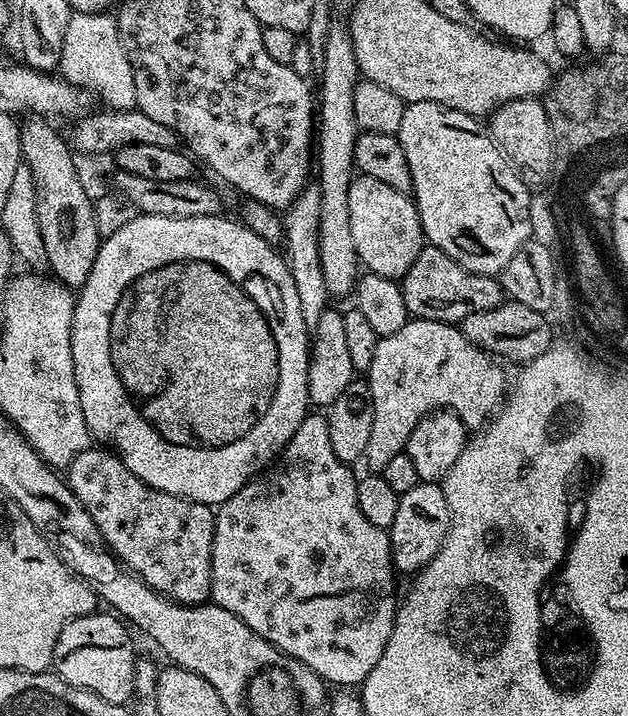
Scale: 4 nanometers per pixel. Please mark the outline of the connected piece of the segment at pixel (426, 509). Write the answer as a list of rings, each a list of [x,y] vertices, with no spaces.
[[[439,483],[414,486],[414,490],[400,493],[398,514],[394,514],[394,522],[390,529],[392,537],[392,563],[397,573],[415,574],[432,561],[434,554],[443,546],[450,526],[450,510],[446,506],[446,494]]]

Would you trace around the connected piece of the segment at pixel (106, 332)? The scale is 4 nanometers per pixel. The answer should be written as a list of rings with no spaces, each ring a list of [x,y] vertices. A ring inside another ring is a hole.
[[[137,214],[133,220],[126,222],[126,226],[122,226],[122,230],[114,230],[114,234],[103,237],[94,258],[94,270],[90,270],[90,278],[86,278],[74,300],[70,338],[74,362],[72,379],[78,382],[78,398],[82,402],[80,414],[86,418],[93,441],[111,449],[142,482],[163,492],[182,496],[185,500],[196,500],[209,506],[224,504],[243,484],[269,467],[310,412],[310,330],[306,322],[302,322],[298,293],[294,290],[294,278],[288,269],[287,259],[239,219],[227,220],[226,216],[203,216],[190,221],[192,256],[184,256],[186,221],[182,218]]]

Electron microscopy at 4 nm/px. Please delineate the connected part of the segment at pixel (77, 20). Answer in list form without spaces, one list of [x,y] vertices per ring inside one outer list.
[[[108,12],[73,15],[72,22],[66,26],[62,75],[98,100],[100,96],[104,103],[101,105],[135,105],[134,74],[128,70],[128,59],[120,43],[115,15]]]

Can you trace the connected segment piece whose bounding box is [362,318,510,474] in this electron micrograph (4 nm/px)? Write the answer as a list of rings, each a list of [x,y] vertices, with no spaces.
[[[410,318],[402,330],[379,337],[374,350],[374,362],[370,362],[366,373],[370,394],[374,398],[374,427],[370,429],[370,438],[364,447],[363,463],[368,463],[373,473],[383,473],[386,462],[390,462],[394,454],[404,451],[414,426],[418,426],[424,416],[437,410],[458,413],[460,420],[470,430],[483,428],[503,405],[510,388],[510,376],[508,380],[503,367],[505,365],[497,357],[484,352],[477,344],[470,343],[463,331],[454,324]]]

